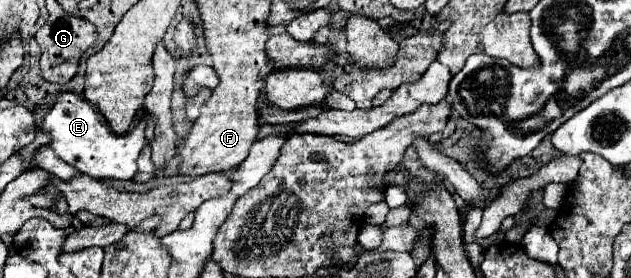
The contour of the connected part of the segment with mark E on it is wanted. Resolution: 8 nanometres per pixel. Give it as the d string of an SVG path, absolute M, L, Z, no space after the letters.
M62 93L58 97L42 129L50 133L52 141L48 147L52 147L60 159L94 179L132 179L138 171L138 155L150 145L150 139L146 139L146 119L128 131L128 135L116 135L108 129L104 117L76 93Z

